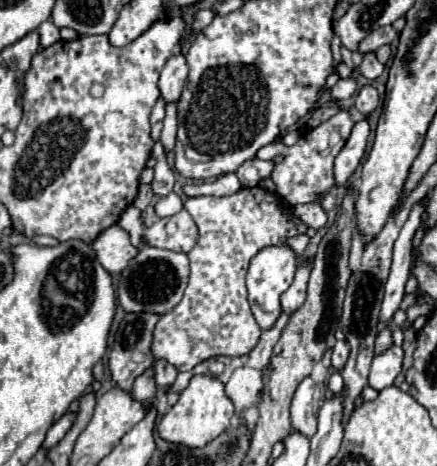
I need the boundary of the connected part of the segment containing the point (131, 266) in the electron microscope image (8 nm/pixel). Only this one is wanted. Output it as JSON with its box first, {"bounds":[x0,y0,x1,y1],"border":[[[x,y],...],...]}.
{"bounds":[116,246,190,316],"border":[[[144,246],[116,278],[118,304],[122,306],[124,312],[134,312],[134,314],[150,312],[162,316],[182,300],[184,290],[188,286],[188,274],[190,274],[190,266],[186,254]]]}

